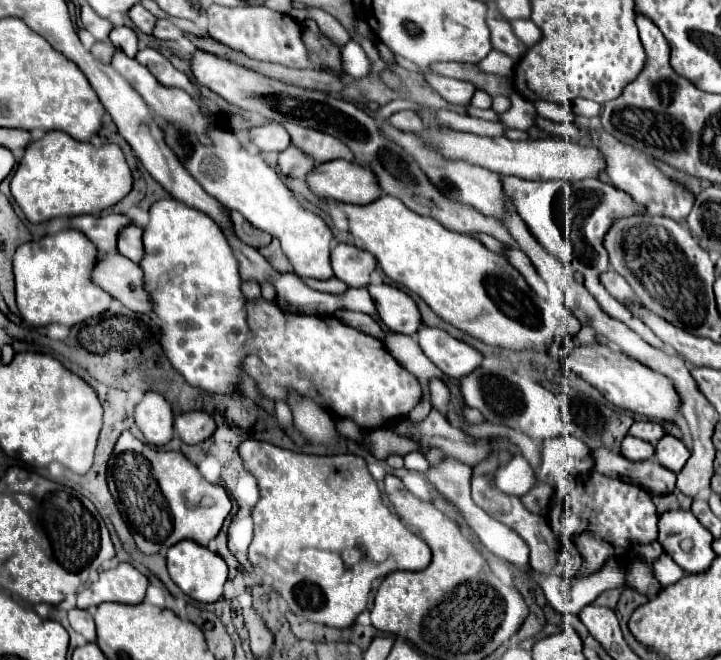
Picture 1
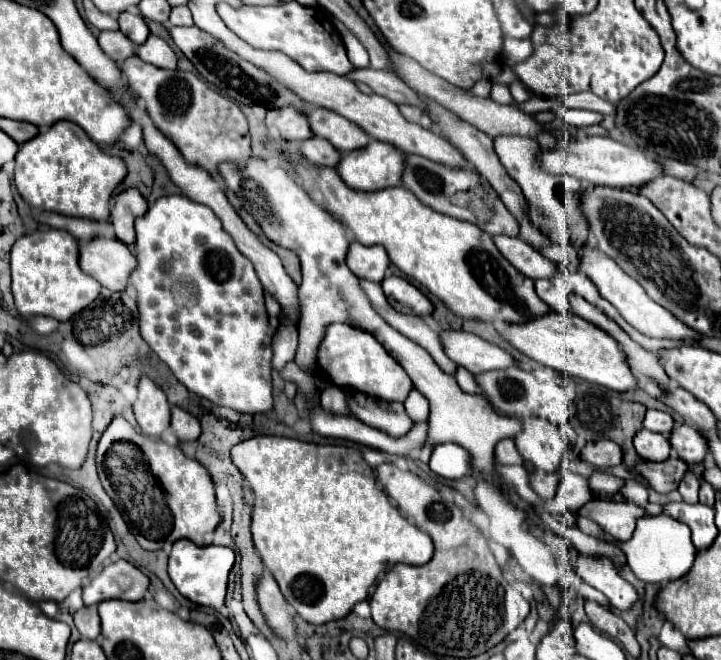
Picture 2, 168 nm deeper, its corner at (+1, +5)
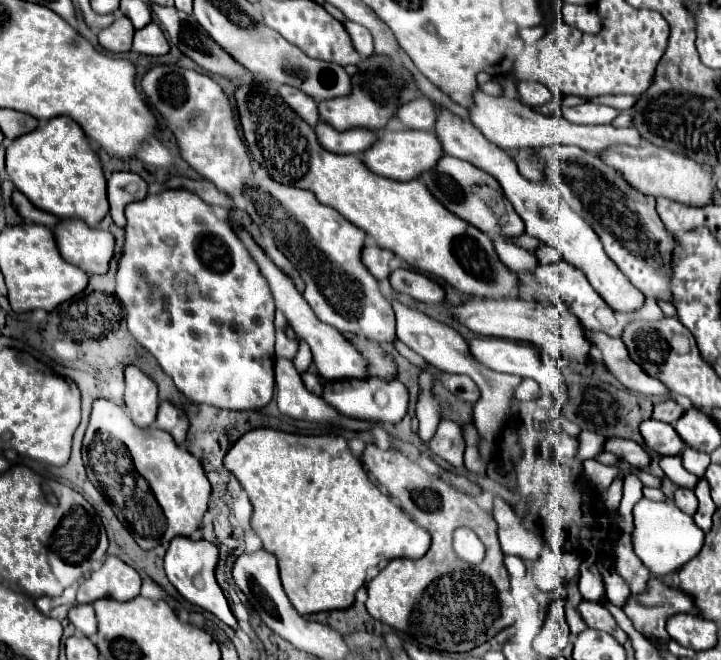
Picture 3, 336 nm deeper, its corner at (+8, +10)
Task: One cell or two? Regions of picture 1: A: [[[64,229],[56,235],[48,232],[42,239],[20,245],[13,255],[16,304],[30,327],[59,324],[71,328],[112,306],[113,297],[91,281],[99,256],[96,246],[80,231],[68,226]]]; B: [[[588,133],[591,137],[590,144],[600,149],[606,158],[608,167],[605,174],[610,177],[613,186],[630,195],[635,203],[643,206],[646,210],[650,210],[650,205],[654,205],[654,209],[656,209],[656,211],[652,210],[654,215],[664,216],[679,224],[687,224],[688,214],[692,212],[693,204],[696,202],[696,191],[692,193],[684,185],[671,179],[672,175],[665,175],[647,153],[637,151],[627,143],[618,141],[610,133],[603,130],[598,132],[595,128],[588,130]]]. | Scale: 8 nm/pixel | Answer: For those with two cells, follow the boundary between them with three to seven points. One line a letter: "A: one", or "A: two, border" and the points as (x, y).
A: one
B: one

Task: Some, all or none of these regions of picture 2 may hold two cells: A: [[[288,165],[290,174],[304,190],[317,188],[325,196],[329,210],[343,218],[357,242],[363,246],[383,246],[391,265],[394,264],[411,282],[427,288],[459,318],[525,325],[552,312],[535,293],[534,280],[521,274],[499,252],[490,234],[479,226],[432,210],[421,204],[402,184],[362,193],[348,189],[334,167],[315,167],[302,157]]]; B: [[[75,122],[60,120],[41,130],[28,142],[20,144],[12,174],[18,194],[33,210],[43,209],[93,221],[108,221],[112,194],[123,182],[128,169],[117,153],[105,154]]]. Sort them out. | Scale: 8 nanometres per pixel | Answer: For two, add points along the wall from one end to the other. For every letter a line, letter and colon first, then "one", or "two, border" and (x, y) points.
A: one
B: one

